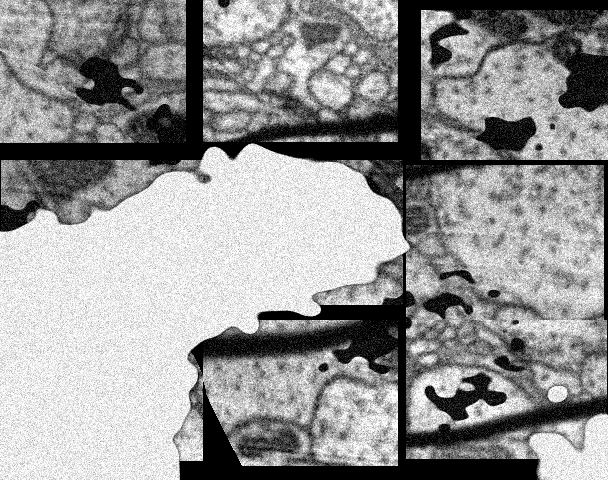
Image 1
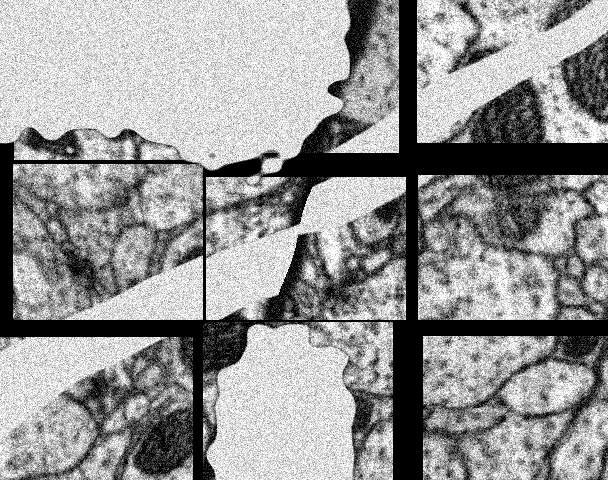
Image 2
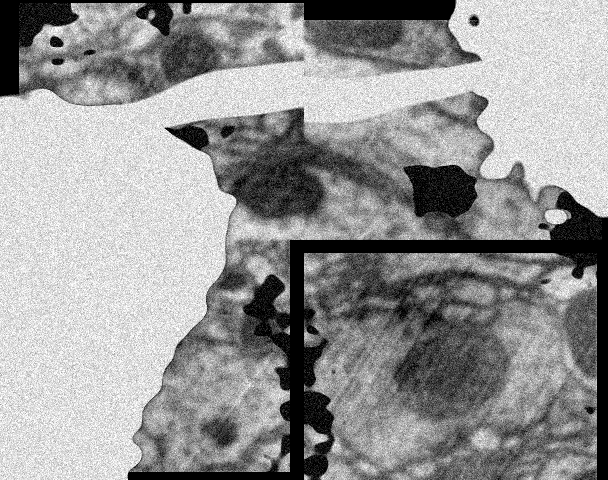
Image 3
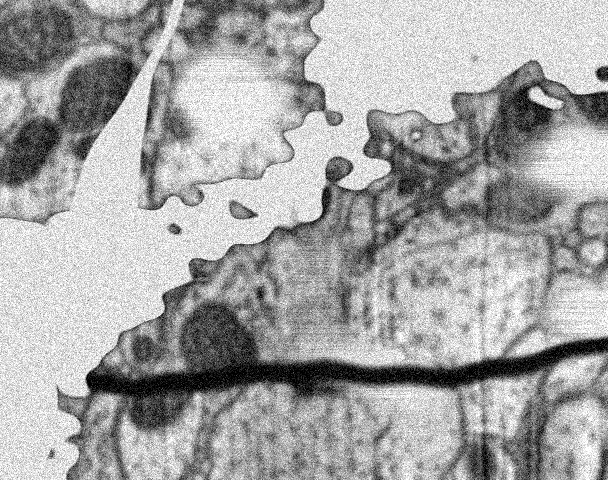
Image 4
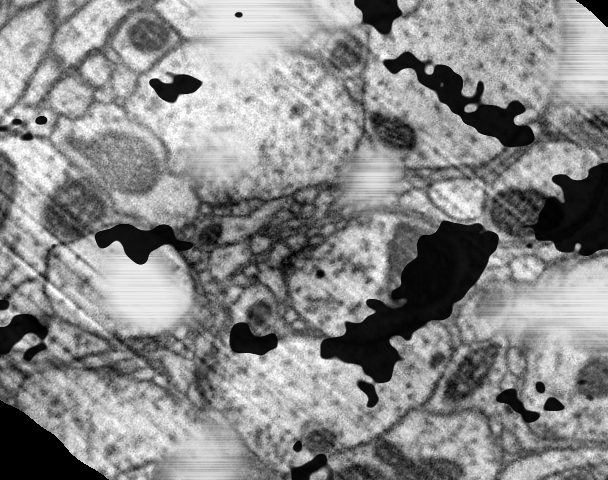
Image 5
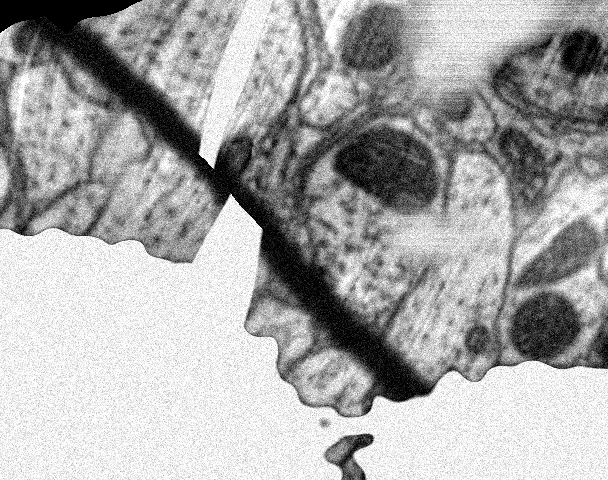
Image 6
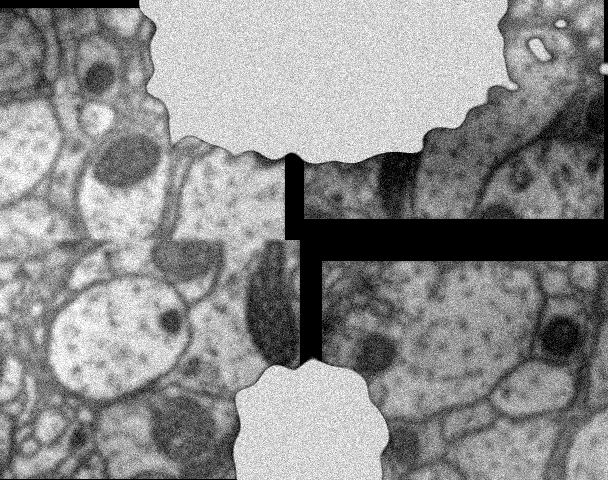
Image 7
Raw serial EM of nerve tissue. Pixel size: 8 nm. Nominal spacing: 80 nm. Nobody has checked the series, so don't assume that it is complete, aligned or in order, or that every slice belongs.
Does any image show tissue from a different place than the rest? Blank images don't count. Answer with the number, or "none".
3

